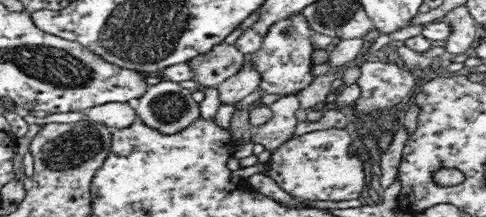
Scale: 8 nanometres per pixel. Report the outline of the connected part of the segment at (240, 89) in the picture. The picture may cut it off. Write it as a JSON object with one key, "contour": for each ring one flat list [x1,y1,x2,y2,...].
{"contour":[[253,55,244,60,242,68,238,72,232,74,230,78,226,78,223,83,217,86,220,91,220,100,224,104,234,104,240,102,246,95,252,94,258,86,262,75,253,66]]}

